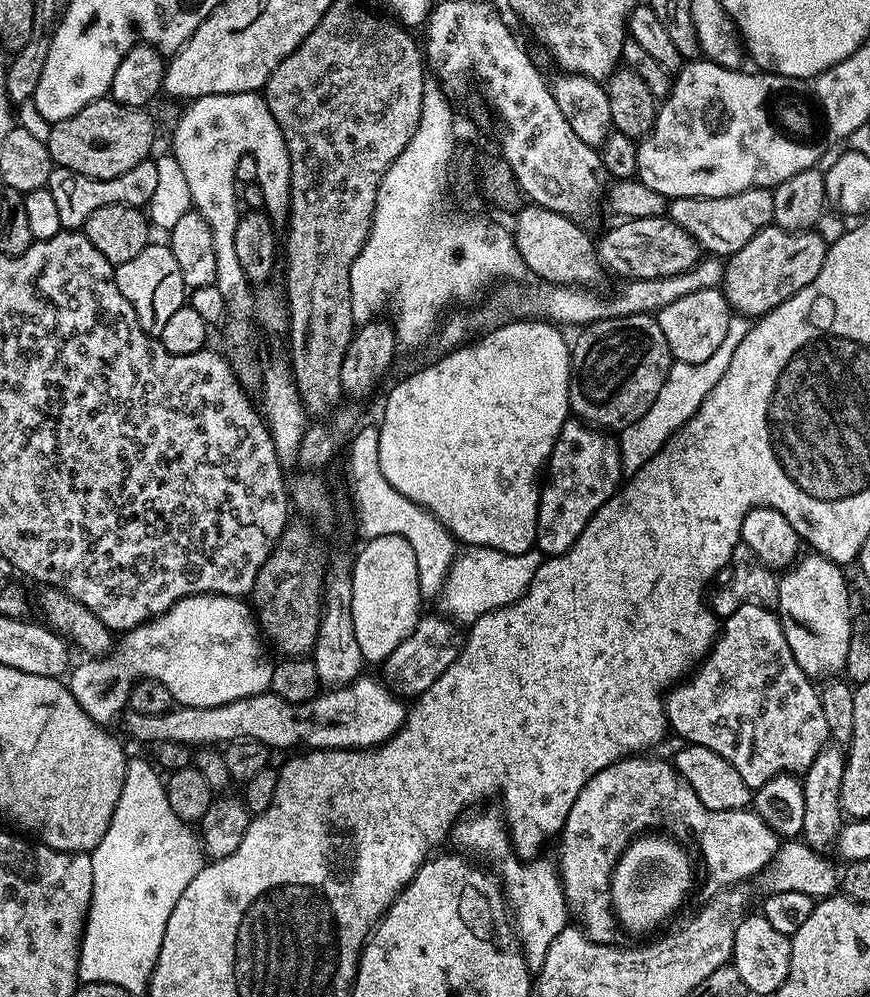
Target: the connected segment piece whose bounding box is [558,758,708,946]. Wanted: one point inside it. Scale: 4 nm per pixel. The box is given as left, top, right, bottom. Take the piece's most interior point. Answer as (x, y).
(595, 832)

